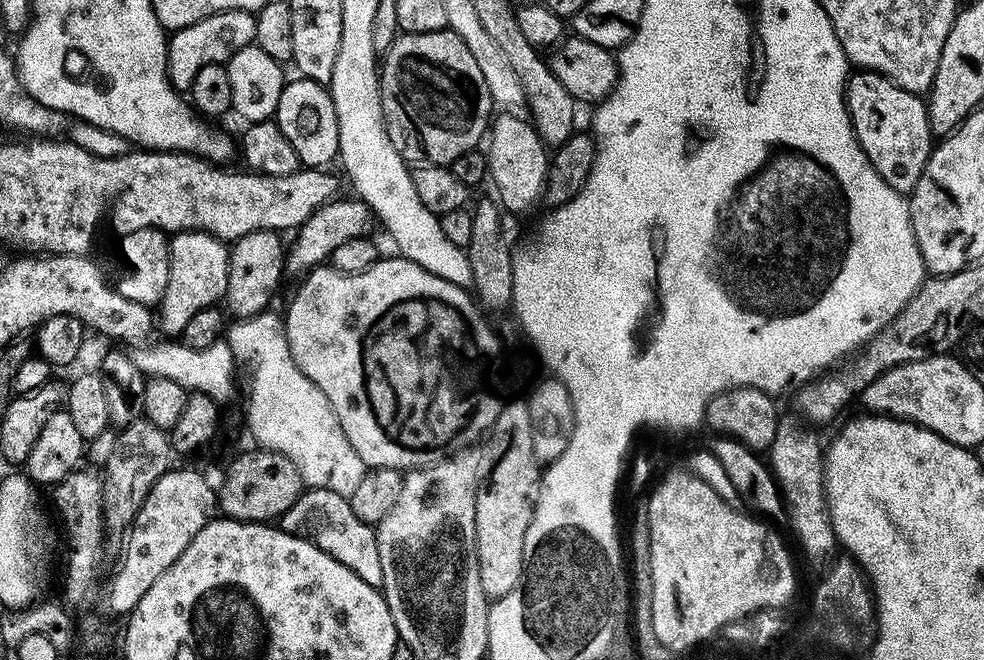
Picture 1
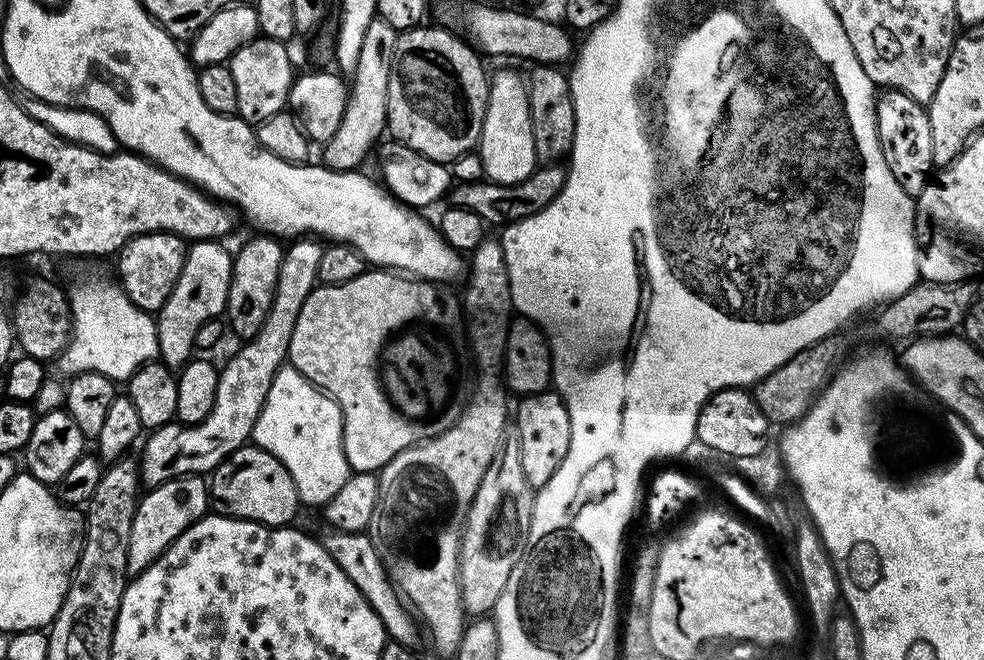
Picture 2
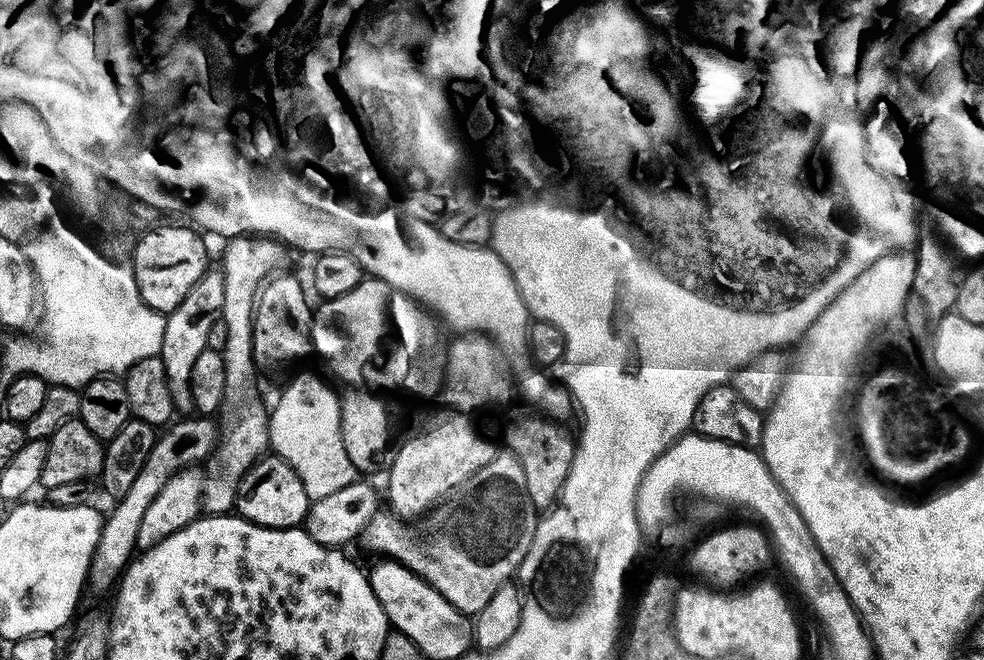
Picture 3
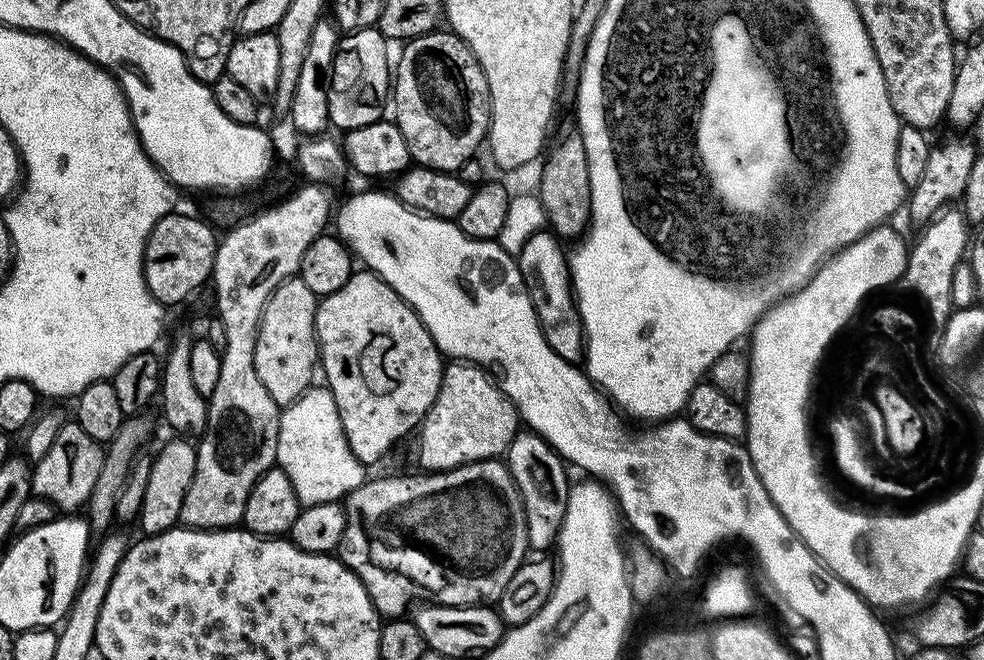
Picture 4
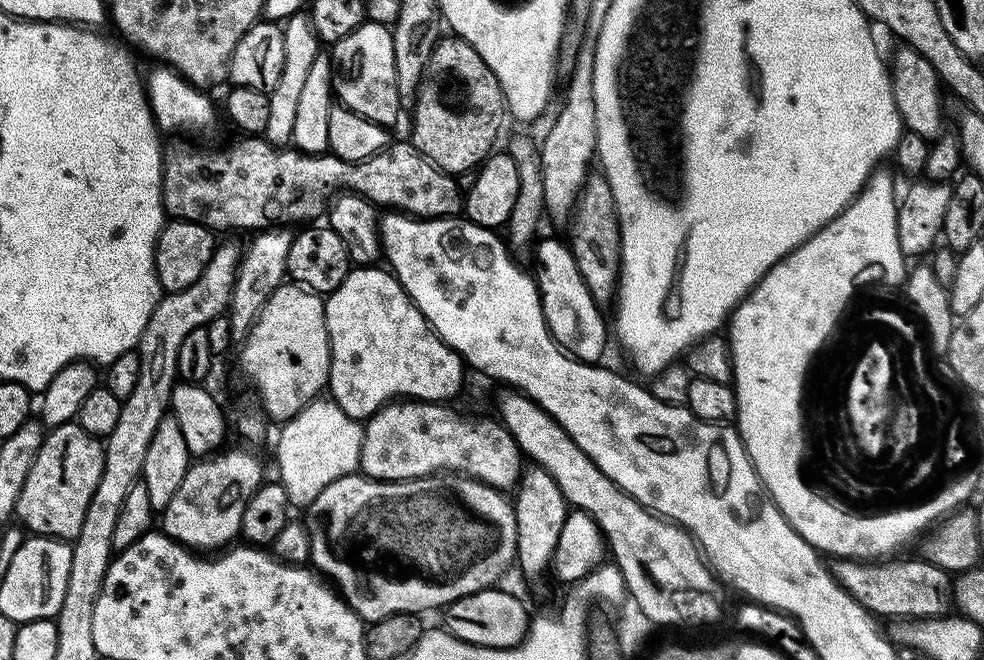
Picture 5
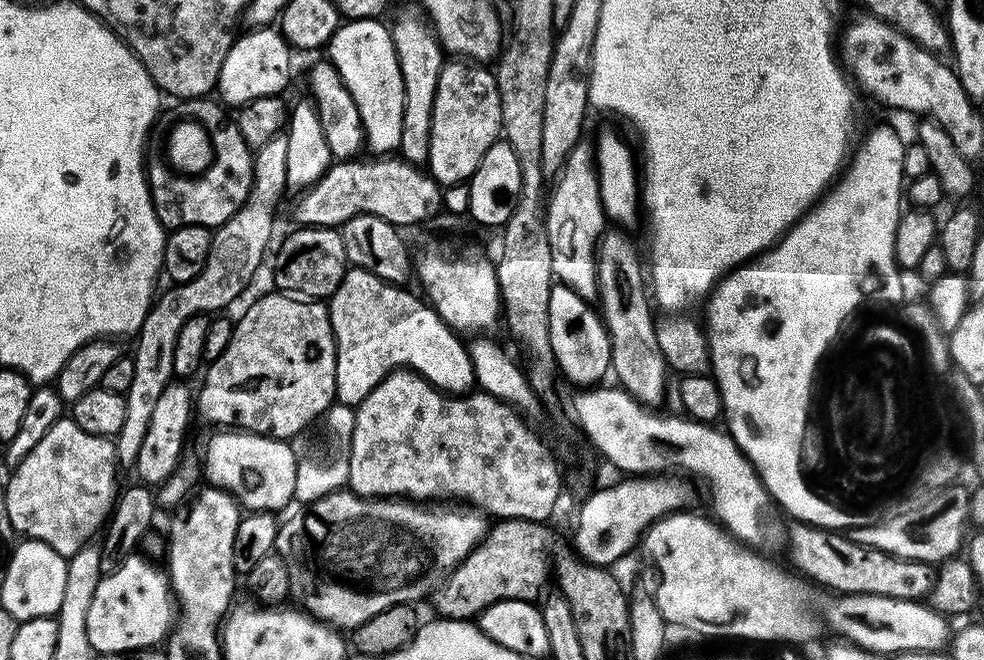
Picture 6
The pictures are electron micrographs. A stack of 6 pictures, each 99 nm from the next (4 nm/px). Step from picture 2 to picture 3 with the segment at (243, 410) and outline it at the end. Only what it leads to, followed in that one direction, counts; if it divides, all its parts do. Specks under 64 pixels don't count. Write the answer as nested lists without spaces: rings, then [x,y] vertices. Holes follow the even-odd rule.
[[[208,418],[195,419],[180,421],[177,419],[175,423],[165,427],[155,437],[153,448],[146,454],[146,460],[143,462],[138,476],[131,483],[125,496],[112,504],[112,513],[107,513],[104,516],[104,524],[100,527],[98,546],[94,550],[92,561],[88,567],[86,584],[89,589],[93,588],[96,592],[104,592],[107,588],[110,590],[117,585],[120,577],[124,575],[125,568],[132,563],[134,553],[137,551],[138,526],[142,526],[142,514],[146,514],[146,506],[150,506],[150,502],[154,502],[154,498],[159,494],[162,486],[174,474],[180,472],[180,469],[199,465],[207,460],[208,455],[212,453],[212,446],[218,439],[217,425]]]

